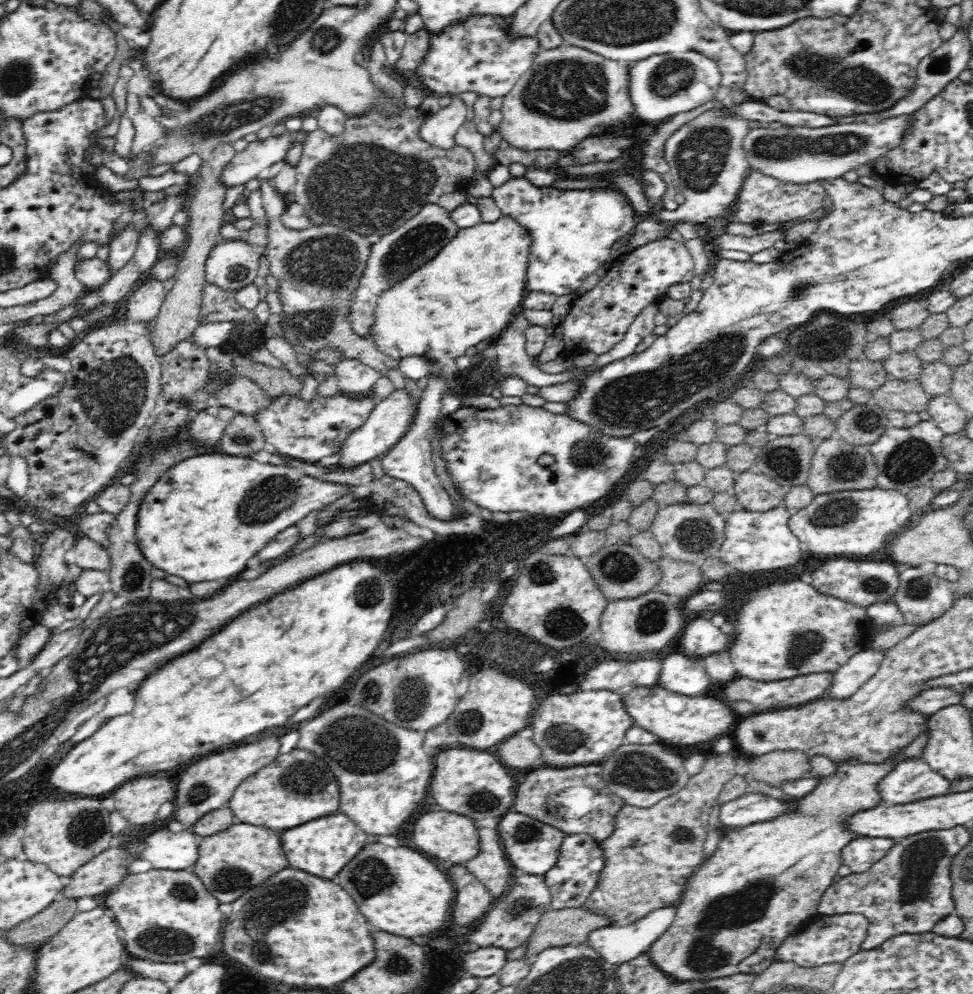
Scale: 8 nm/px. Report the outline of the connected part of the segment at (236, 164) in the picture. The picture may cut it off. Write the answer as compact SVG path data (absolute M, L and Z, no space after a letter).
M303 129L285 131L279 136L270 136L251 142L244 150L236 152L232 160L222 168L219 184L234 188L246 184L252 178L266 175L270 165L285 160L288 154L302 149L309 132Z

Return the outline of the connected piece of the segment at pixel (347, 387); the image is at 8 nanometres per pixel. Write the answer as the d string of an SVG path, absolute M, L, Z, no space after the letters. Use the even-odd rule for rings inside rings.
M356 358L340 359L335 365L338 388L350 398L371 394L371 388L382 374Z

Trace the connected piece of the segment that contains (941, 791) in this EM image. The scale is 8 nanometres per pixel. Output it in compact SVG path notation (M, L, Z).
M902 760L878 784L882 804L905 805L926 798L956 794L951 782L936 774L924 760Z

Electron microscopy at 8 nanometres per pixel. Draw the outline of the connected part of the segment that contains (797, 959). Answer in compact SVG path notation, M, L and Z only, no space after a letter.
M818 911L798 925L794 934L789 934L774 953L773 963L792 962L804 969L837 964L843 965L848 958L861 952L867 940L867 918L863 914L846 913L826 915Z

